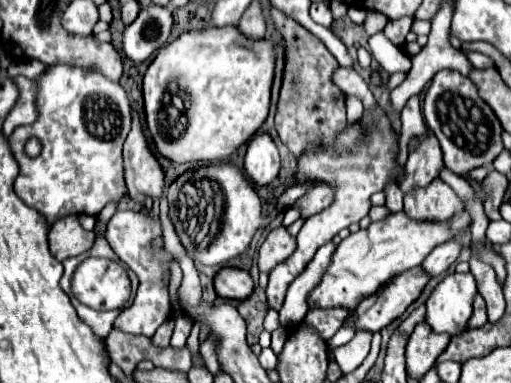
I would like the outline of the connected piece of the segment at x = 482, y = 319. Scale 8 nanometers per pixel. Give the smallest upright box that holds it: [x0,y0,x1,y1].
[468,294,488,330]

